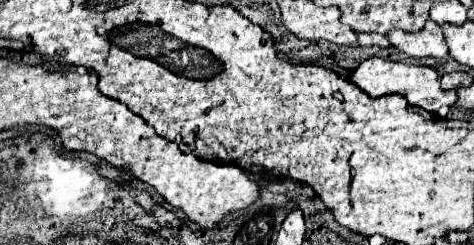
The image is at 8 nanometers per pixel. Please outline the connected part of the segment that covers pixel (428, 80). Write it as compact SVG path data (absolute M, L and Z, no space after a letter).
M371 57L367 61L363 61L349 77L351 83L355 83L361 91L365 91L371 97L383 97L389 93L397 93L403 95L409 105L425 109L435 113L439 107L443 105L453 105L453 101L457 101L457 91L453 93L443 93L439 87L439 75L435 69L431 67L417 67L417 65L405 65L405 63L395 63L389 59L379 59L379 57Z

